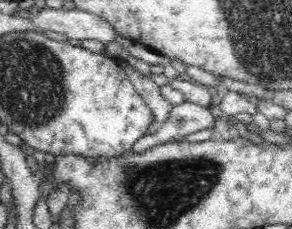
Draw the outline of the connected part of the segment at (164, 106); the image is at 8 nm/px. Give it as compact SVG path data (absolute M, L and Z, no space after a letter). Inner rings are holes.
M119 60L119 62L121 68L126 71L126 76L133 82L135 91L154 114L154 123L162 125L170 117L172 104L163 96L159 86L152 79L142 76L127 62L123 60Z

